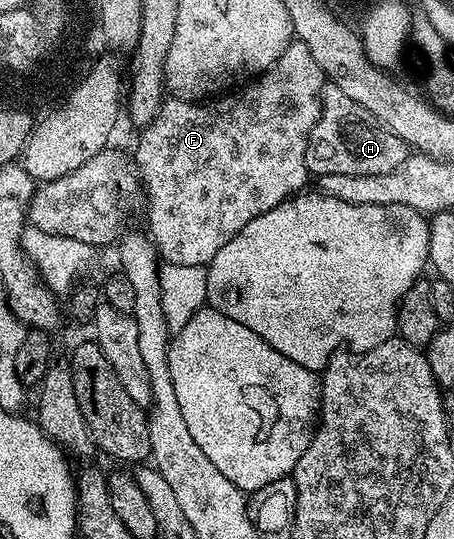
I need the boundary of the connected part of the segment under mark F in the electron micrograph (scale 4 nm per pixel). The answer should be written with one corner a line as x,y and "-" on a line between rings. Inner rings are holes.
294,39
276,59
276,63
272,63
270,69
267,69
265,73
257,74
249,83
238,87
243,87
243,89
235,88
233,91
227,92
217,99
207,100
205,103
177,99
163,100
152,123
145,125
139,132
142,134
139,135
138,146
134,149
134,161
138,164
138,177
142,180
143,191
146,192
146,221
150,224
148,233
163,262
209,265
212,259
216,259
216,251
220,251
220,247
224,247
224,243
228,243
228,239
232,239
232,235
236,235
244,227
248,227
248,223
252,223
252,219
256,219
256,215
264,215
264,211
272,211
272,207
276,207
282,201
289,201
291,197
307,188
306,148
308,139
312,135
312,127
316,127
316,119
320,119
322,87
325,84
327,84
327,79
320,71
320,63
316,63
316,59
312,59
312,51
308,47
304,47
302,41

